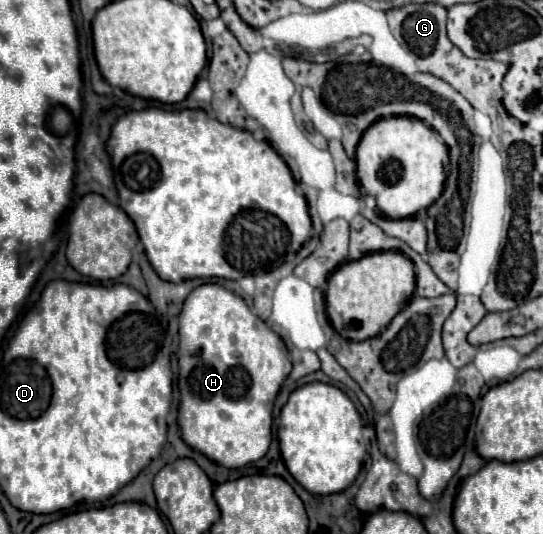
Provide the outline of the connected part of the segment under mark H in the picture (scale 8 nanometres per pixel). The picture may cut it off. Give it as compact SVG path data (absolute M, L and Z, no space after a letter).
M202 284L188 294L180 312L178 368L178 422L184 442L226 468L242 468L248 462L260 460L272 440L272 408L276 394L292 370L282 338L264 320L252 314L240 296L220 284Z

